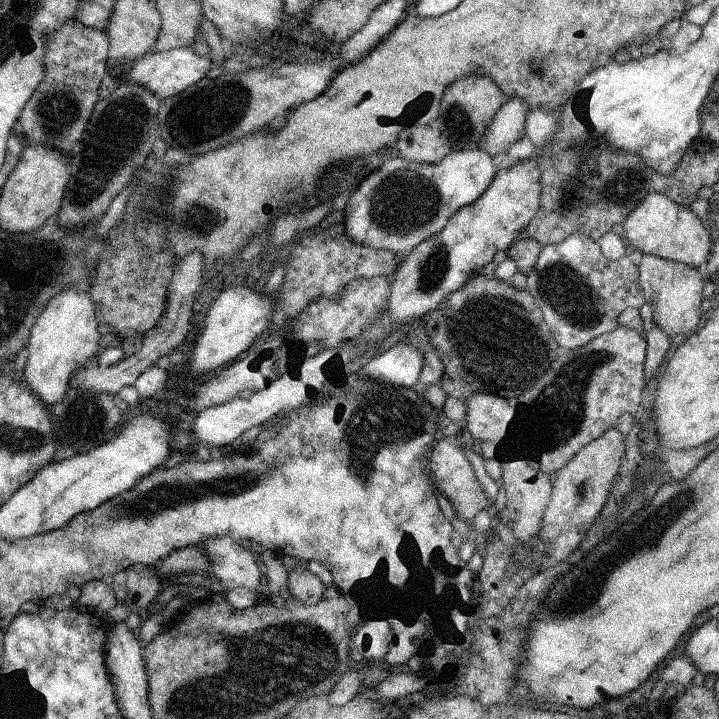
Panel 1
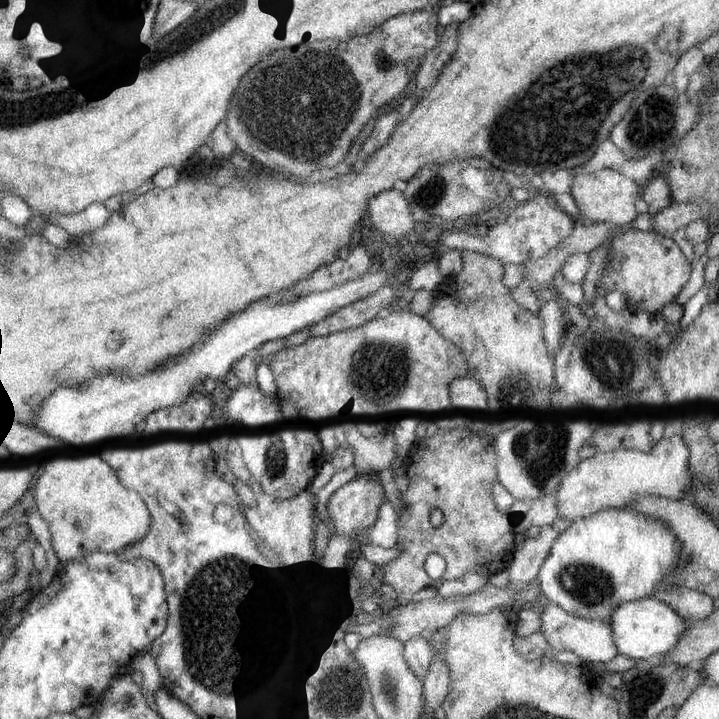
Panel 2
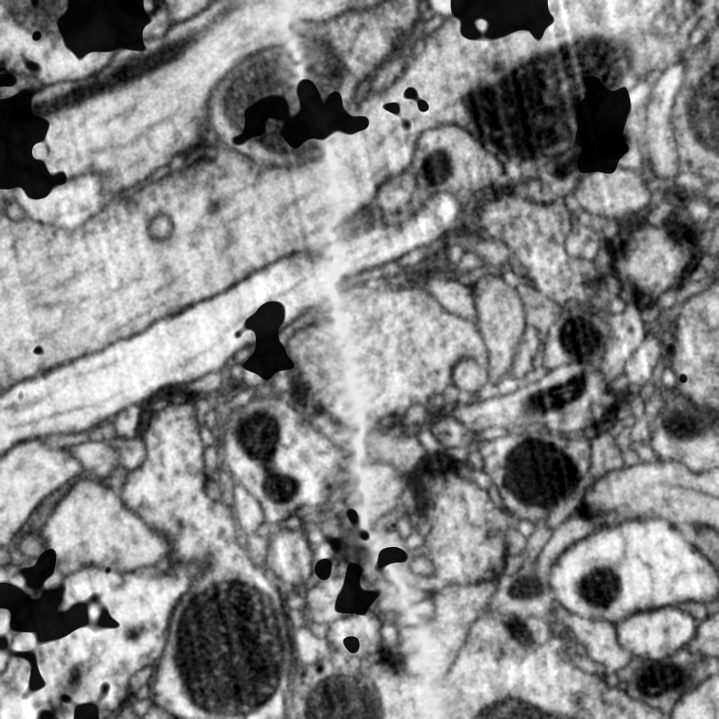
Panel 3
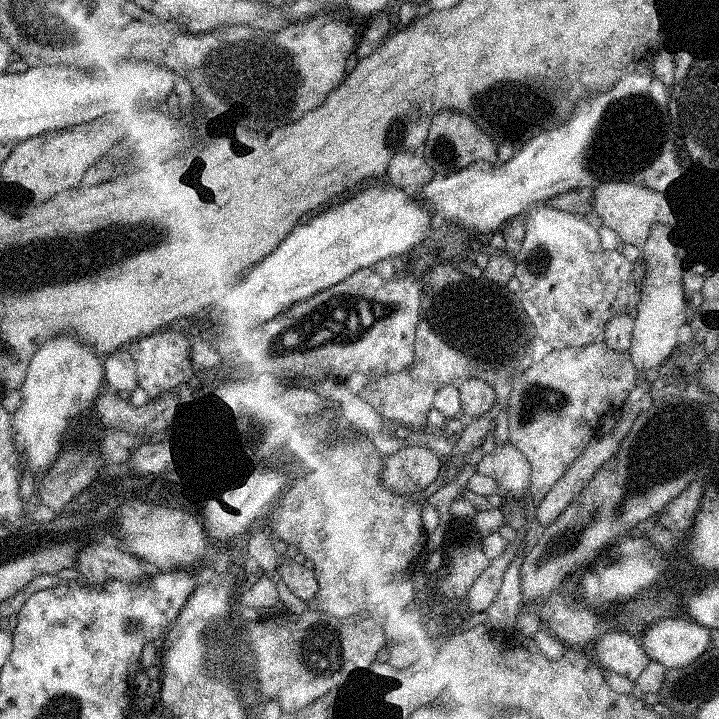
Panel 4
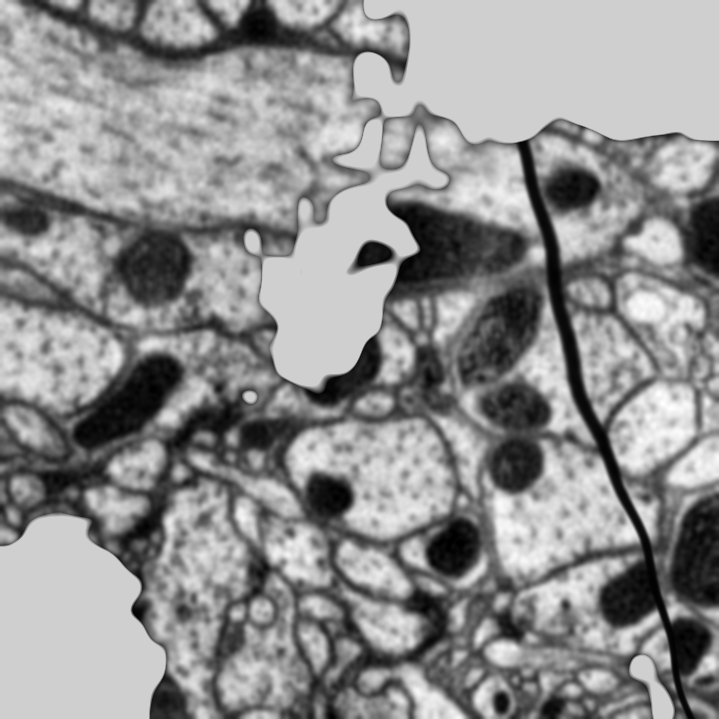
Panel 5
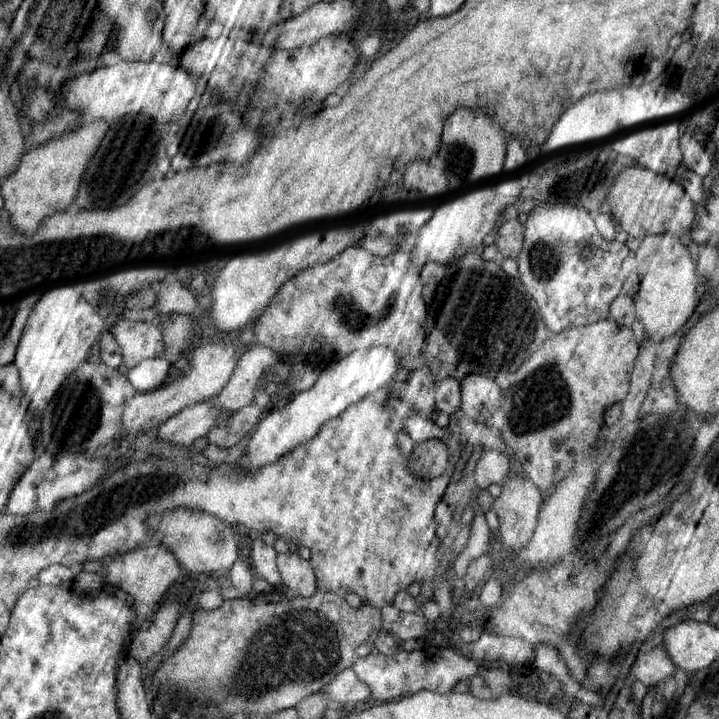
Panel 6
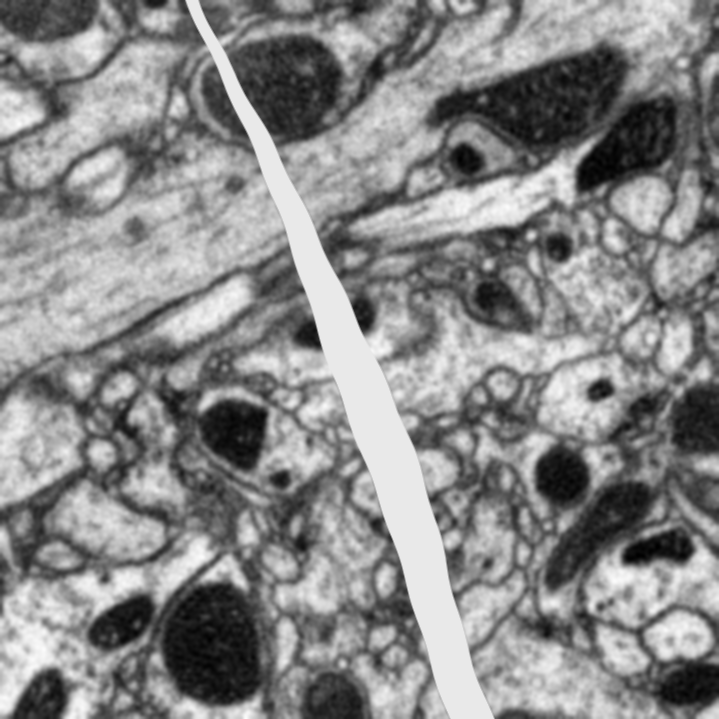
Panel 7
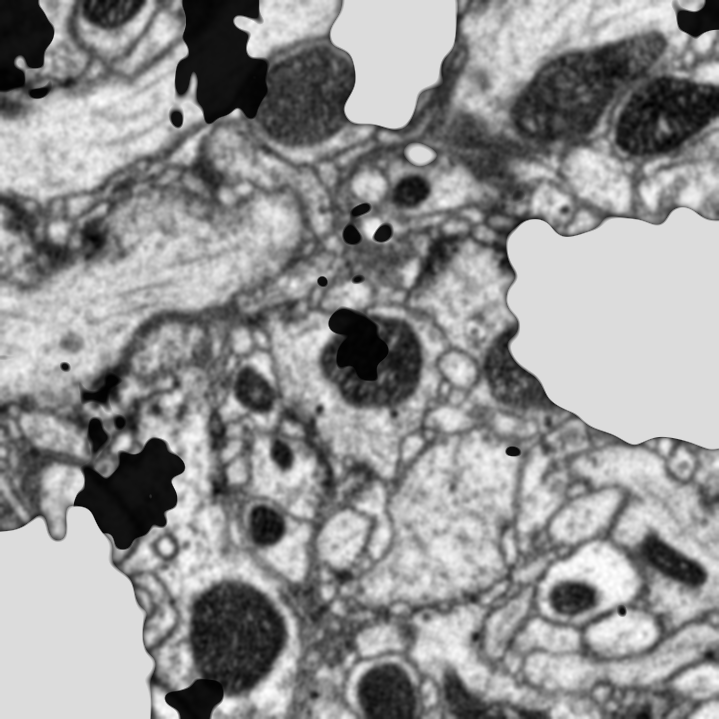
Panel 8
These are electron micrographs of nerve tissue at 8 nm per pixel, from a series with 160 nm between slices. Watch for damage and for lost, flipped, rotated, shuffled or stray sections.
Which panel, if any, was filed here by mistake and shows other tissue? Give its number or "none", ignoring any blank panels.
5

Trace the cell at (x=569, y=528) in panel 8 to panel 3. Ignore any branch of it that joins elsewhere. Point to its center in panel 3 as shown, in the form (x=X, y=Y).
(x=646, y=491)

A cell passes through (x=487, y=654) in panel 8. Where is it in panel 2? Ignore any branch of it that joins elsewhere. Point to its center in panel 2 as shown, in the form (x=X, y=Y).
(x=527, y=561)

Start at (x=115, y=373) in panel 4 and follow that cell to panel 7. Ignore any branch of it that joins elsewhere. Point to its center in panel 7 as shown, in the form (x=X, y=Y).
(x=120, y=384)

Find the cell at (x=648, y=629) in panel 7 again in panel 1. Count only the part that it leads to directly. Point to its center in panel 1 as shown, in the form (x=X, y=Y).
(x=715, y=647)

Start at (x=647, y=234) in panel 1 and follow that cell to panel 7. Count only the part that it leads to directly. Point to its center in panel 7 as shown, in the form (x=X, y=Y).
(x=642, y=201)

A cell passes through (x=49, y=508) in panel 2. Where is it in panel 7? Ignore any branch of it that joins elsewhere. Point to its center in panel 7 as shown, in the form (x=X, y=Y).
(x=84, y=514)

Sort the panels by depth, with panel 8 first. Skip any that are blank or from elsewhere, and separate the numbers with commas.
8, 2, 3, 7, 4, 6, 1

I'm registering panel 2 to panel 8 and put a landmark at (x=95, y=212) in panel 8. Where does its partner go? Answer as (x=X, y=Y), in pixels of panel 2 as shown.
(x=96, y=227)

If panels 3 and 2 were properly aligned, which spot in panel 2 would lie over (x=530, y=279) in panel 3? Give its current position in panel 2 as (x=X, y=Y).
(x=533, y=298)

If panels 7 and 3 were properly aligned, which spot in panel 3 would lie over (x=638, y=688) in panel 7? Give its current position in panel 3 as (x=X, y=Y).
(x=625, y=683)

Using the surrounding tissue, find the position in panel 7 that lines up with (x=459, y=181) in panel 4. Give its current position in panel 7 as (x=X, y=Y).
(x=484, y=177)

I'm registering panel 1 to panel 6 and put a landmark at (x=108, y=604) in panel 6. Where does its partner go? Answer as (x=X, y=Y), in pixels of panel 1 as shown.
(x=110, y=610)

